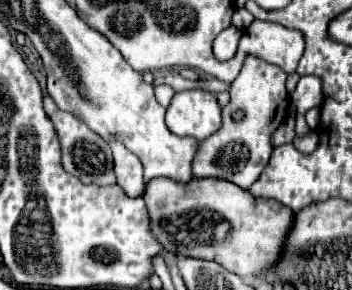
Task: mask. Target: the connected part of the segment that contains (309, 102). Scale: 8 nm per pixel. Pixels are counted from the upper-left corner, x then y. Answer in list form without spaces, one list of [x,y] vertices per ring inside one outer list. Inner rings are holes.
[[[306,75],[300,77],[296,91],[292,93],[292,103],[298,109],[298,119],[296,119],[296,135],[306,135],[310,131],[310,127],[304,121],[304,113],[312,107],[320,107],[322,105],[322,79],[314,77],[314,75]]]

